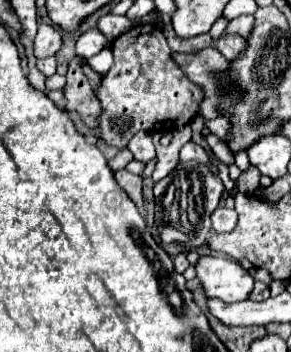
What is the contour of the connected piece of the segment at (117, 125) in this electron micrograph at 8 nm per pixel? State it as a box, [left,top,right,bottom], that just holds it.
[96,24,202,150]

